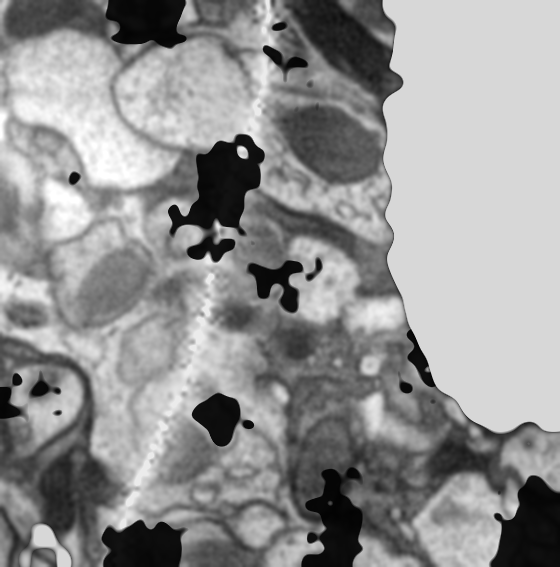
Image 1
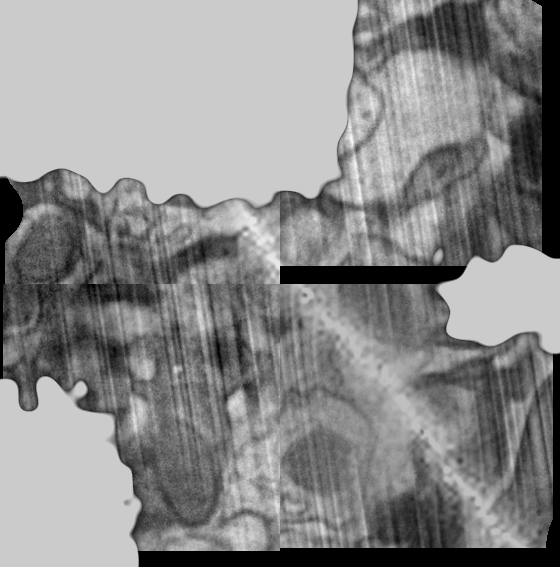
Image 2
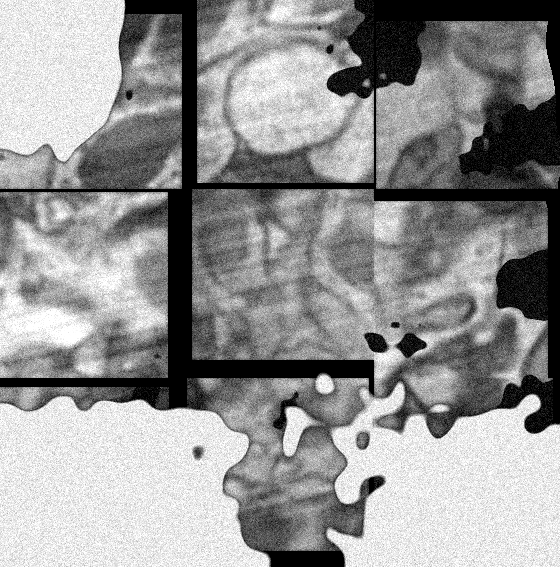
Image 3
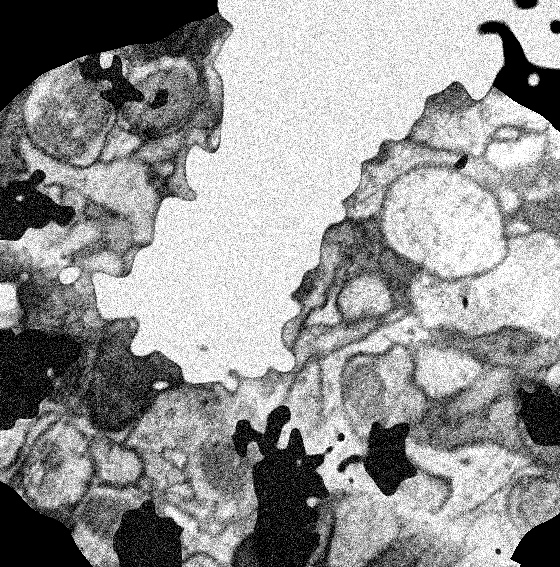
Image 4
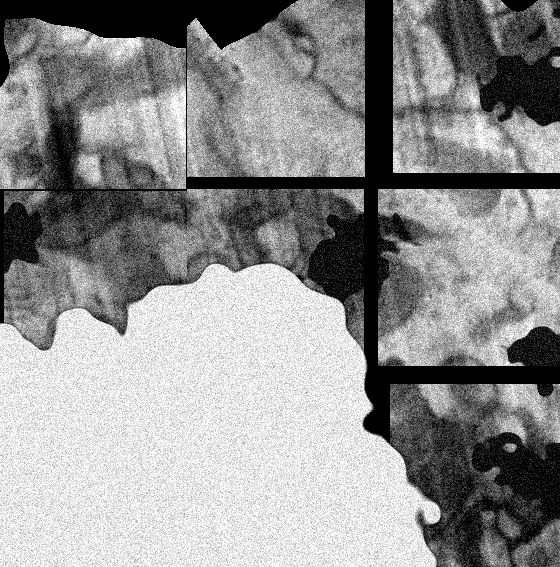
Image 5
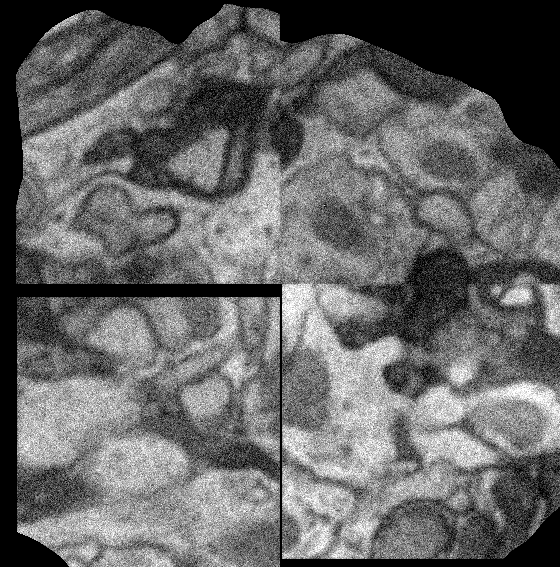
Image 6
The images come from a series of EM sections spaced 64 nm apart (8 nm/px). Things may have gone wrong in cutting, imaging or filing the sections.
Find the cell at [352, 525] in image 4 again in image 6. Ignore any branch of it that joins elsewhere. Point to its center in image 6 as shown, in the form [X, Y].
[200, 163]

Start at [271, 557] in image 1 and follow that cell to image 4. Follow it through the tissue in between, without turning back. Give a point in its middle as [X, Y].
[58, 469]

